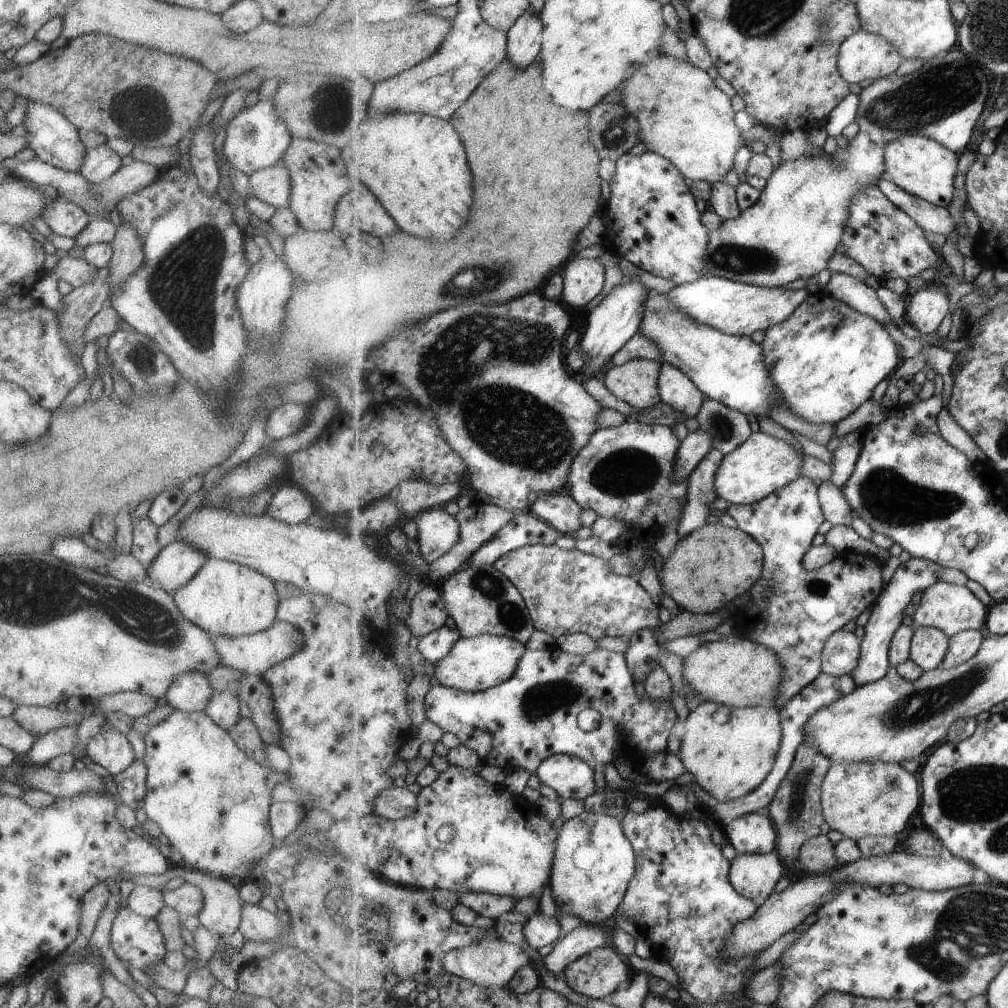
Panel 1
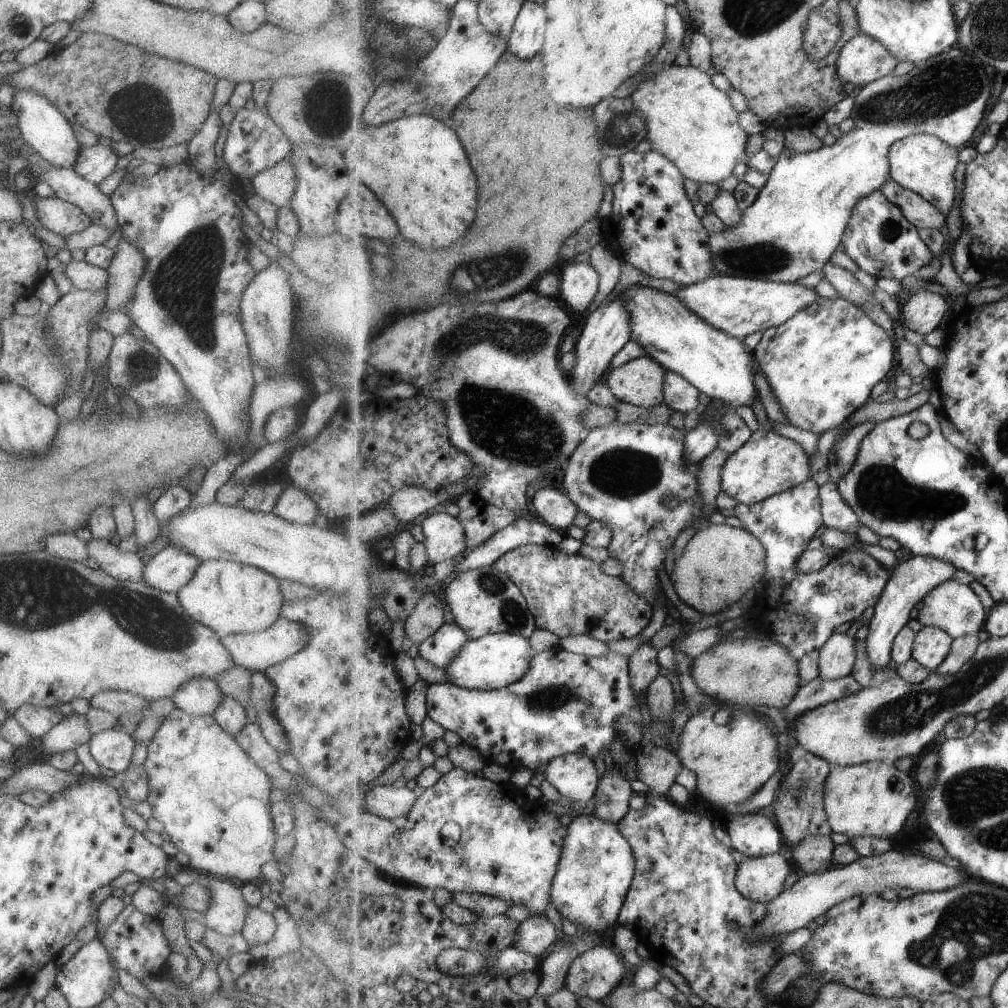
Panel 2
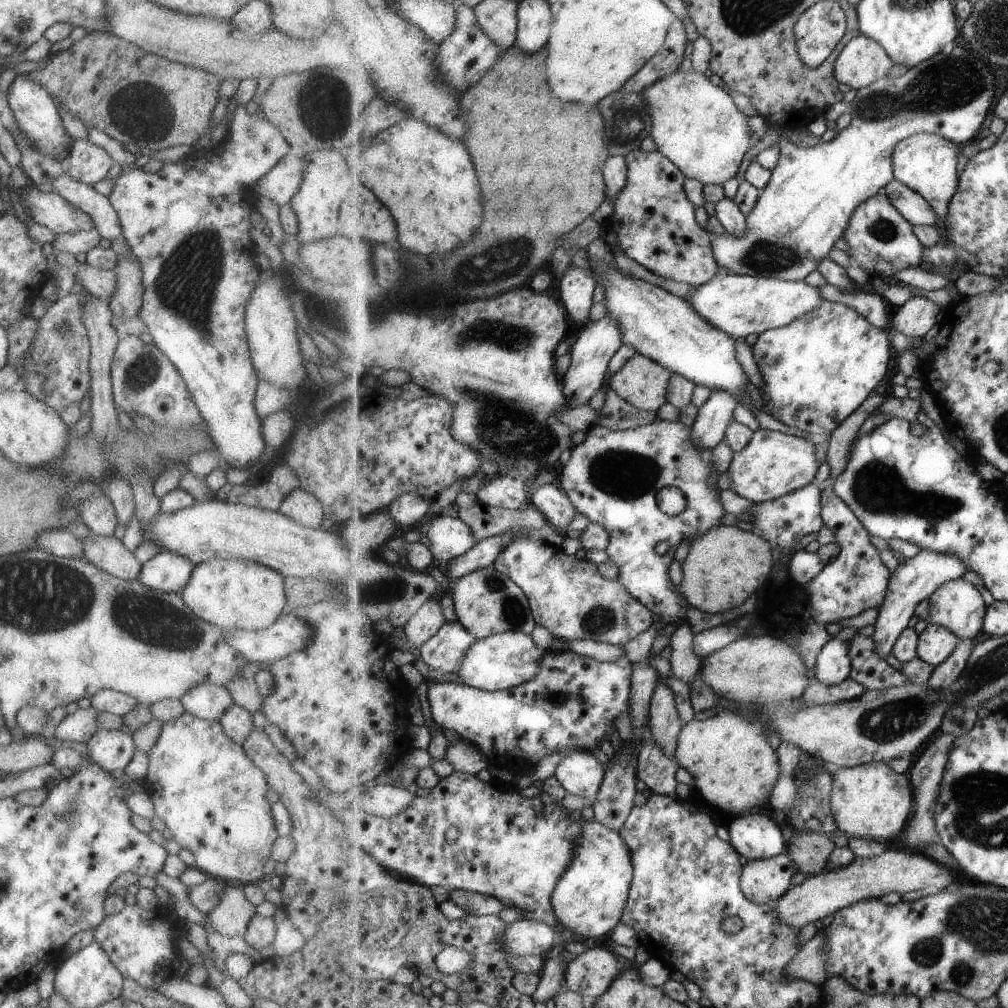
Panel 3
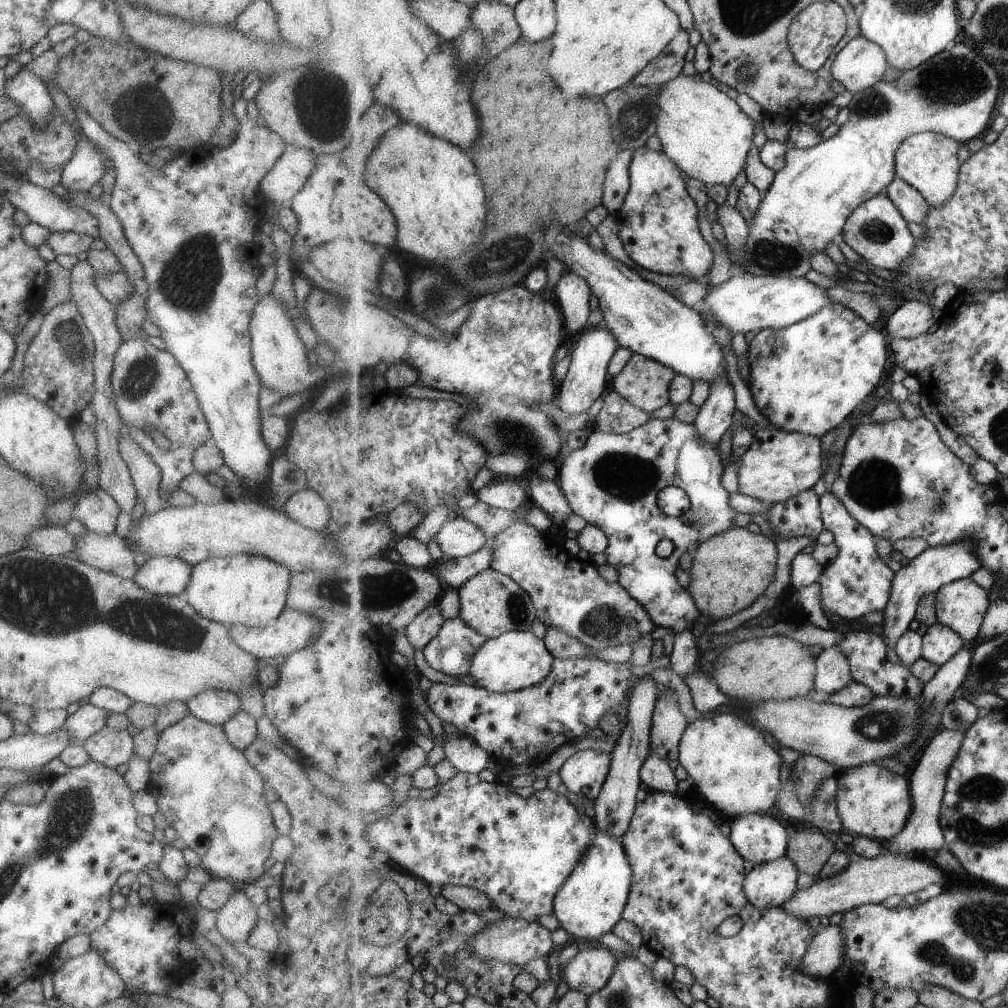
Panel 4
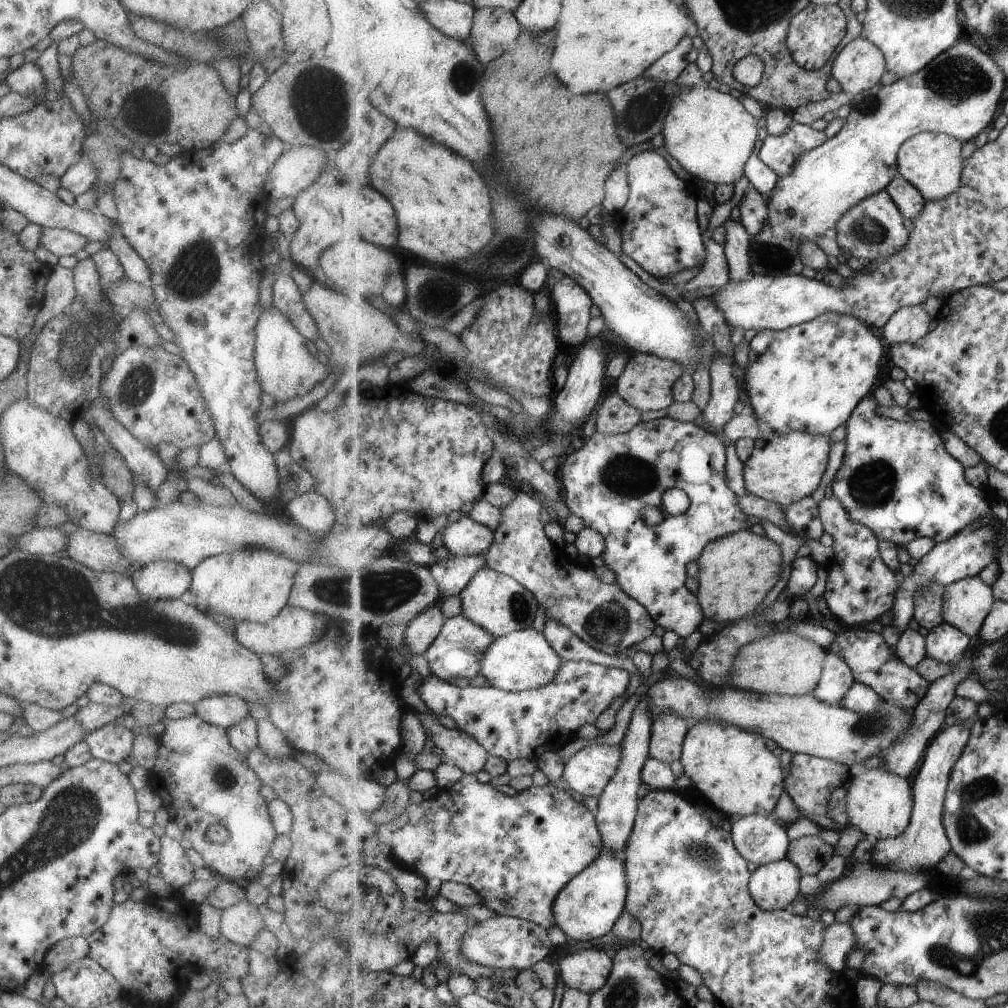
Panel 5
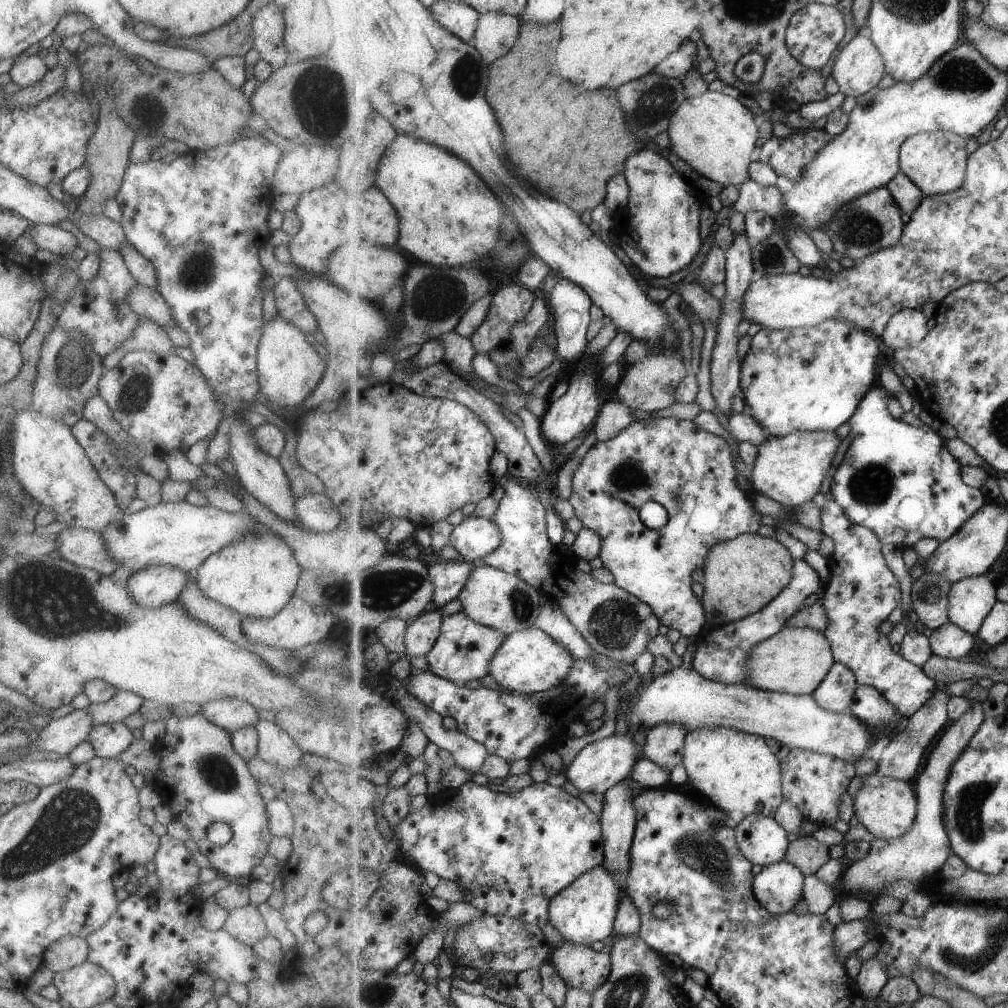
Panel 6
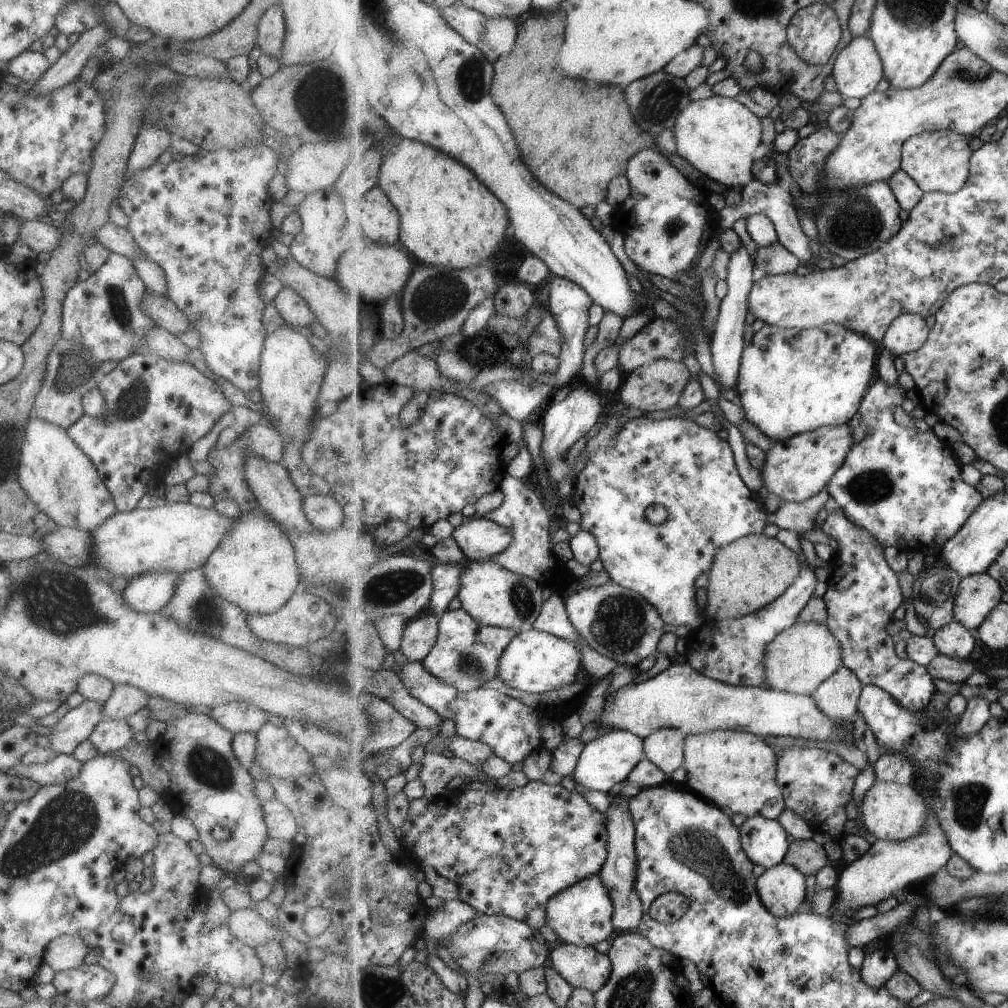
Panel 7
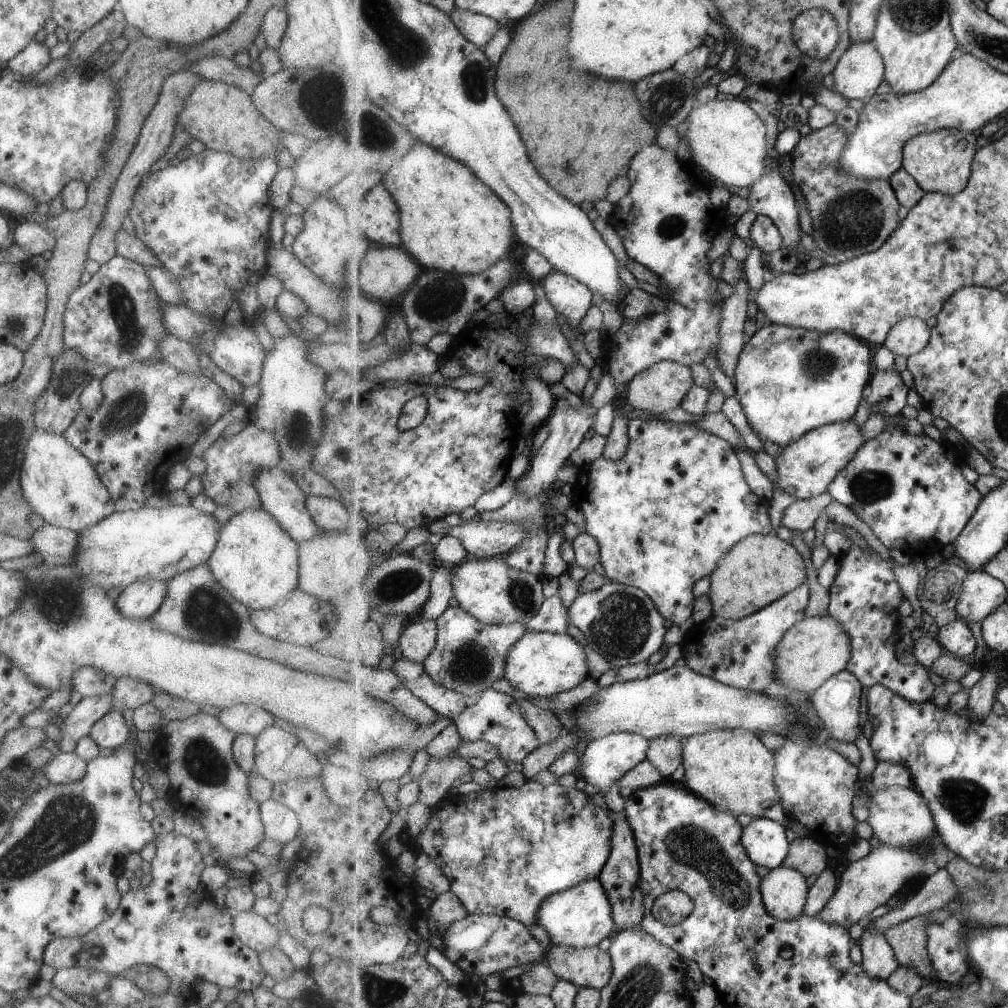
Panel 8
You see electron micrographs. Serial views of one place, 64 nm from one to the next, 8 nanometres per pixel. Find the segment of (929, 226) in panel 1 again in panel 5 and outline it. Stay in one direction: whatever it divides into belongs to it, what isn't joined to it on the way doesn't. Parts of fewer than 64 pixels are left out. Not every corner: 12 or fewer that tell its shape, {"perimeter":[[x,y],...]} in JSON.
{"perimeter":[[900,174],[886,192],[903,217],[920,218],[928,204]]}

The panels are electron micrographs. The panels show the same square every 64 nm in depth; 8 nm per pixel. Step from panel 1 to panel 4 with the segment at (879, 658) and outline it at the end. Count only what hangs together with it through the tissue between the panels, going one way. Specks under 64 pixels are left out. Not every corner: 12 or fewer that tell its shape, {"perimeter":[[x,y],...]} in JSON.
{"perimeter":[[970,541],[930,547],[894,577],[882,637],[892,651],[927,594],[980,567]]}

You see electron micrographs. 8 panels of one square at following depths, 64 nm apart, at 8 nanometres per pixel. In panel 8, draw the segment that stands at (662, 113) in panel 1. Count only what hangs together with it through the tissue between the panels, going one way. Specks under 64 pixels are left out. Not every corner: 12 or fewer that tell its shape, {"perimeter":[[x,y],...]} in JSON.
{"perimeter":[[741,99],[686,118],[691,161],[723,185],[766,173],[767,128]]}

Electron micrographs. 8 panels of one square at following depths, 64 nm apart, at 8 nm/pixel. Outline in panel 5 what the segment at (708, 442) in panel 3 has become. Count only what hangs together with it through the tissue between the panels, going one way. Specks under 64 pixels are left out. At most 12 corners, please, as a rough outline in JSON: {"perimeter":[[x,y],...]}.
{"perimeter":[[711,364],[711,398],[703,428],[721,435],[739,402],[733,368]]}

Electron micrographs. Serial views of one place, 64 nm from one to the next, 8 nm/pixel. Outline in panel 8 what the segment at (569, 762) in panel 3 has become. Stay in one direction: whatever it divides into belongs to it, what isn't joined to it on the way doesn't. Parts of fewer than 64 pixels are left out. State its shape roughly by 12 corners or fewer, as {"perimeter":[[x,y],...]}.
{"perimeter":[[618,732],[592,740],[578,779],[604,792],[647,759],[650,741]]}

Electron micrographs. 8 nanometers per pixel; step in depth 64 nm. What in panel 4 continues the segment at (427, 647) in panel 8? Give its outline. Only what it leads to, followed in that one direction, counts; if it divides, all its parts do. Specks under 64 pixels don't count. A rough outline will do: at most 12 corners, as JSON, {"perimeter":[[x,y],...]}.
{"perimeter":[[439,603],[406,628],[414,649],[424,650],[445,622]]}

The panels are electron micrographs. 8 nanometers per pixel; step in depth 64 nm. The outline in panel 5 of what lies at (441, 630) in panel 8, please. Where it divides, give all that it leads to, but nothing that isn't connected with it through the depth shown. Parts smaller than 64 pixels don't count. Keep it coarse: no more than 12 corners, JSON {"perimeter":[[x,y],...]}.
{"perimeter":[[462,614],[425,659],[439,678],[473,678],[496,637]]}

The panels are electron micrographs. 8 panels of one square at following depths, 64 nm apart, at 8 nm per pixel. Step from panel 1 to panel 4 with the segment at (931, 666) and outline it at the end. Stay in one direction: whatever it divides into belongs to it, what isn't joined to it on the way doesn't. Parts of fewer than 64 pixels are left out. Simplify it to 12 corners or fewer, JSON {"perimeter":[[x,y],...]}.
{"perimeter":[[936,623],[922,636],[922,656],[944,666],[966,641]]}

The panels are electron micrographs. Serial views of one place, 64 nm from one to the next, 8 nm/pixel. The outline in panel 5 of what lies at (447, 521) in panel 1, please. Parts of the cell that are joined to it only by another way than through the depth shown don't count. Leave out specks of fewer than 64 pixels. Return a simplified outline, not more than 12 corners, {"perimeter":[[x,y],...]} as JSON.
{"perimeter":[[464,514],[444,530],[450,556],[474,556],[495,532]]}

